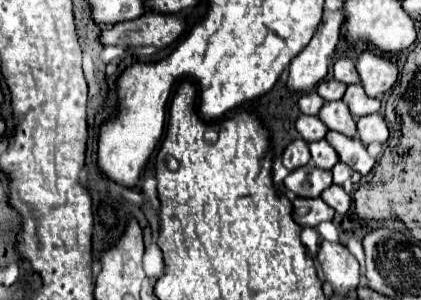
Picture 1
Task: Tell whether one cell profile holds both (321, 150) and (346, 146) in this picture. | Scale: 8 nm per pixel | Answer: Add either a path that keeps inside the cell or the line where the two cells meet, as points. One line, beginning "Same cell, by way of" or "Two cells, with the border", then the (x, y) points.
Two cells, with the border (326, 138), (328, 143), (338, 153), (340, 162)

